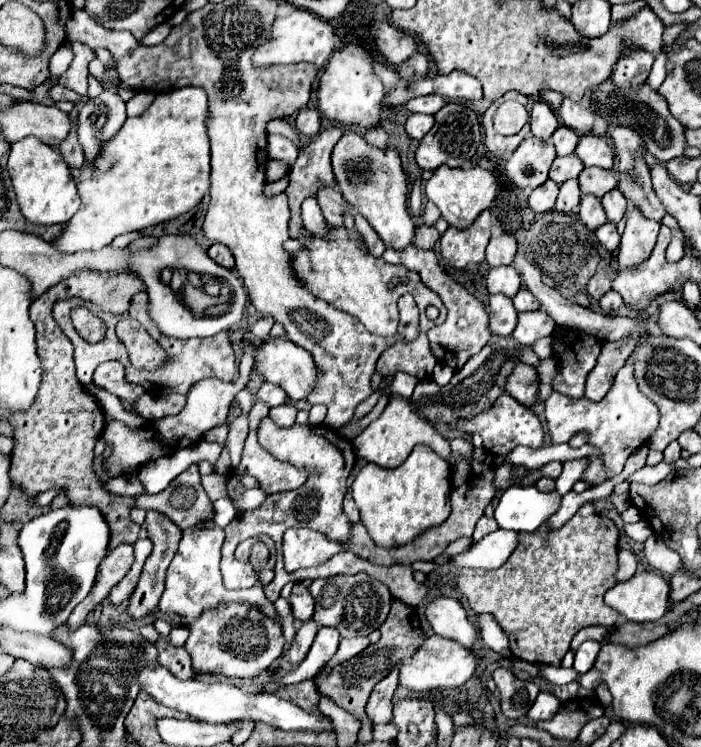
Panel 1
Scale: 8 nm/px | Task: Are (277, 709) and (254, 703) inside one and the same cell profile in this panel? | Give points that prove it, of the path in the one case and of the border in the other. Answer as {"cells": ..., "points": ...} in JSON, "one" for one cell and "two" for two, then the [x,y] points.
{"cells":"one","points":[[266,706]]}

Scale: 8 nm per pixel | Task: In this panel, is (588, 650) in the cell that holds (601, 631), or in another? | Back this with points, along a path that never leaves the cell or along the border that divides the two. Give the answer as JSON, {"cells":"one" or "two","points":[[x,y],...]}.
{"cells":"two","points":[[575,652],[577,652],[579,646],[581,646],[583,642],[587,642],[587,640],[595,640],[596,642],[601,643]]}

